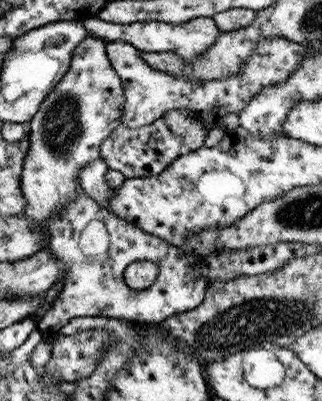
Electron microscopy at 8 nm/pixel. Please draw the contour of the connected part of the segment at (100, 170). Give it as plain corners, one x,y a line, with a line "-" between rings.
103,158
92,161
80,171
79,187
100,205
112,197
113,188
107,183
106,173
109,169

